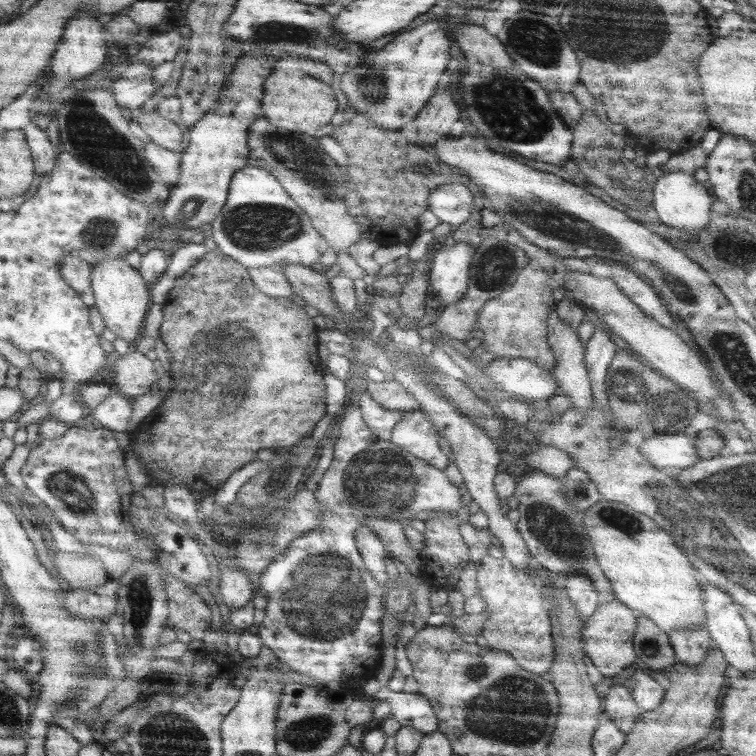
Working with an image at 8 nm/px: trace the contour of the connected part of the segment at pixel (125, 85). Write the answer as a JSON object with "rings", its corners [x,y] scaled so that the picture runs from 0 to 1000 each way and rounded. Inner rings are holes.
{"rings":[[[202,93],[196,95],[193,101],[185,101],[180,106],[169,106],[169,103],[151,104],[148,111],[148,124],[152,135],[163,146],[180,146],[185,143],[198,127],[204,126],[204,101]]]}

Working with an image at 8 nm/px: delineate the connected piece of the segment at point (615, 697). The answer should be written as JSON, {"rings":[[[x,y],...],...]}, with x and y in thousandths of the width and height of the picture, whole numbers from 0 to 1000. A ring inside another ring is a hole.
{"rings":[[[813,903],[804,910],[796,934],[799,935],[796,937],[798,942],[802,942],[810,955],[815,958],[815,963],[825,971],[833,970],[844,947],[849,943],[836,925],[835,914],[831,913],[829,906],[820,906],[820,903]]]}

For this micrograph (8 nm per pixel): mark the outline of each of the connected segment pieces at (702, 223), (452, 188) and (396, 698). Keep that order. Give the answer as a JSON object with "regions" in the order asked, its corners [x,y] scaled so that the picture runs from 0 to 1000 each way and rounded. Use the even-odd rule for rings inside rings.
{"regions":[[[[902,226],[880,228],[872,233],[862,250],[862,274],[870,283],[870,291],[884,300],[889,300],[902,307],[923,310],[930,306],[942,288],[942,269],[944,259],[937,247],[937,243],[923,241],[918,231]]],[[[589,243],[569,255],[566,278],[585,295],[608,300],[622,288],[624,254],[611,243]]],[[[496,896],[484,898],[478,909],[487,922],[512,929],[517,935],[516,947],[532,962],[548,963],[561,972],[578,967],[579,950],[566,925],[553,918],[537,918],[534,914],[519,915],[512,909],[505,910]]]]}

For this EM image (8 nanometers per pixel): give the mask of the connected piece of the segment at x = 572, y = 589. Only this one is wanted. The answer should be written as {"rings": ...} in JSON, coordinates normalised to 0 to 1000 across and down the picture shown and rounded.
{"rings":[[[754,758],[750,763],[751,791],[772,824],[794,799],[794,784],[784,776],[782,765],[770,758]]]}

